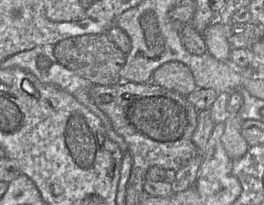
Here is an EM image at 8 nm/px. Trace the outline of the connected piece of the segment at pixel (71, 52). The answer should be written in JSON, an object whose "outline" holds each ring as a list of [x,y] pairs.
{"outline":[[[107,33],[70,37],[54,45],[58,62],[93,85],[112,86],[120,82],[119,72],[126,62],[126,54],[117,47]]]}

